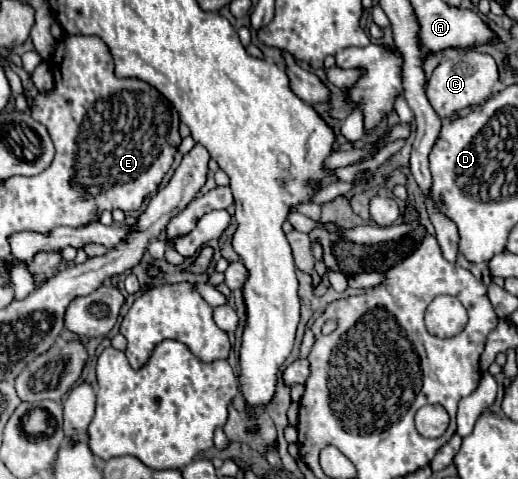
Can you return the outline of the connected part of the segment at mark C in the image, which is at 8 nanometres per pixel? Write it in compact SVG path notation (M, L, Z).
M460 51L454 59L442 61L434 69L428 81L428 101L440 119L448 119L464 107L484 103L494 93L498 81L498 65L490 55L480 51Z

